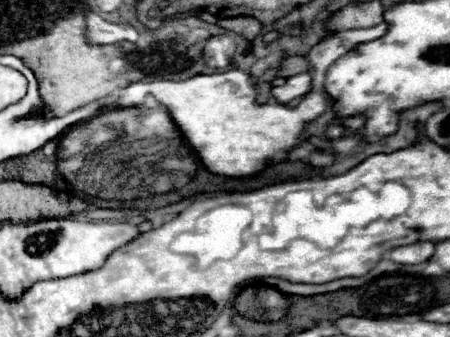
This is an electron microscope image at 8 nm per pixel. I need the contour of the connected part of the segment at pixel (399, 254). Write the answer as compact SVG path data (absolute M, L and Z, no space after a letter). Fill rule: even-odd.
M414 242L408 246L398 246L388 254L388 258L398 264L422 264L432 258L434 250L434 242Z

